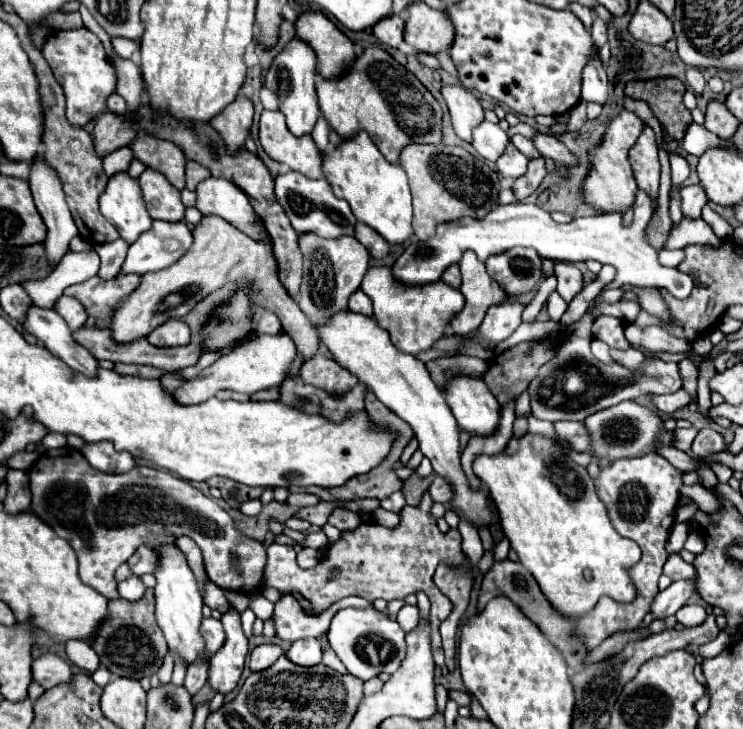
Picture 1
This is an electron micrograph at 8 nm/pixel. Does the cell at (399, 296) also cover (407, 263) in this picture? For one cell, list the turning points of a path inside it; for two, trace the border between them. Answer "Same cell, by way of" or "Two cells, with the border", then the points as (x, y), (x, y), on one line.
Two cells, with the border (391, 268), (391, 275), (400, 284), (405, 284), (407, 287), (424, 287), (426, 284), (436, 284), (436, 282), (441, 280)

